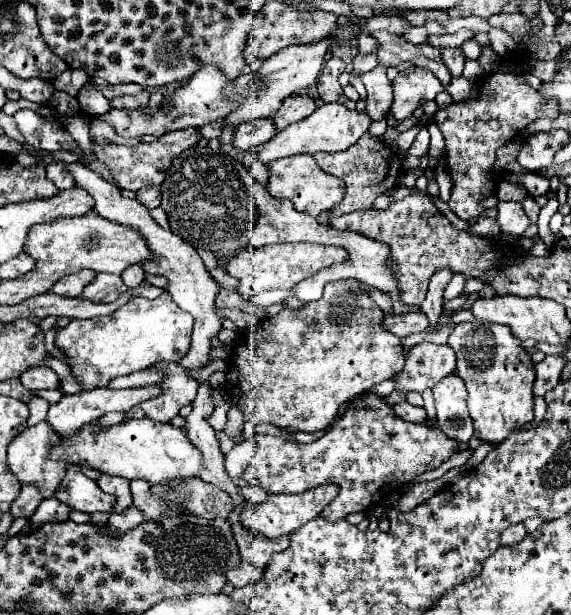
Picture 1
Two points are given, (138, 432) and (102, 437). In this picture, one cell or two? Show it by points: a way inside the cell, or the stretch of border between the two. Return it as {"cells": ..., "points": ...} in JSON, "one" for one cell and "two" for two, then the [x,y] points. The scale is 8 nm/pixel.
{"cells":"one","points":[[137,431]]}

